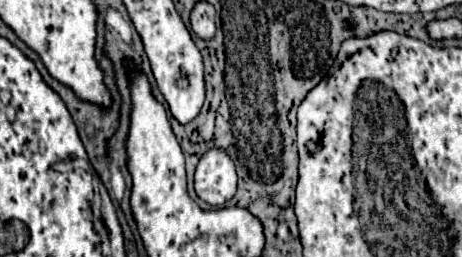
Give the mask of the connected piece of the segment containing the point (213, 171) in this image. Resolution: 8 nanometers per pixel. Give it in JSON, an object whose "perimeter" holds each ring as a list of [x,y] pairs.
{"perimeter":[[[220,147],[206,151],[194,175],[196,195],[210,205],[224,205],[236,193],[236,171],[234,161]]]}

